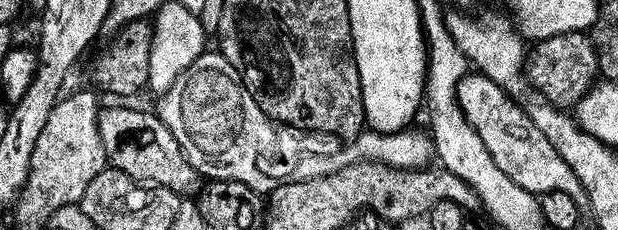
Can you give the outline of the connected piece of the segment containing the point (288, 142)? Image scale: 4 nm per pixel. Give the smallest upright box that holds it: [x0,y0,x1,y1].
[156,51,348,195]

